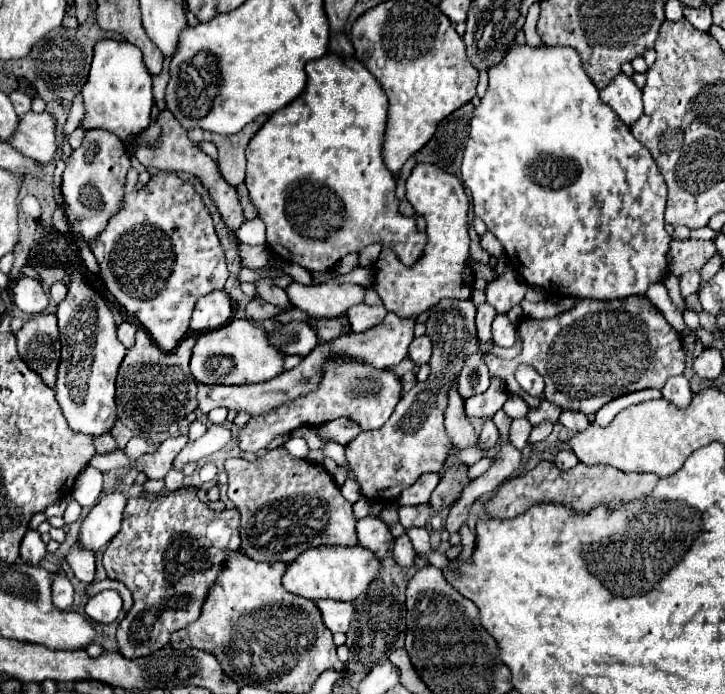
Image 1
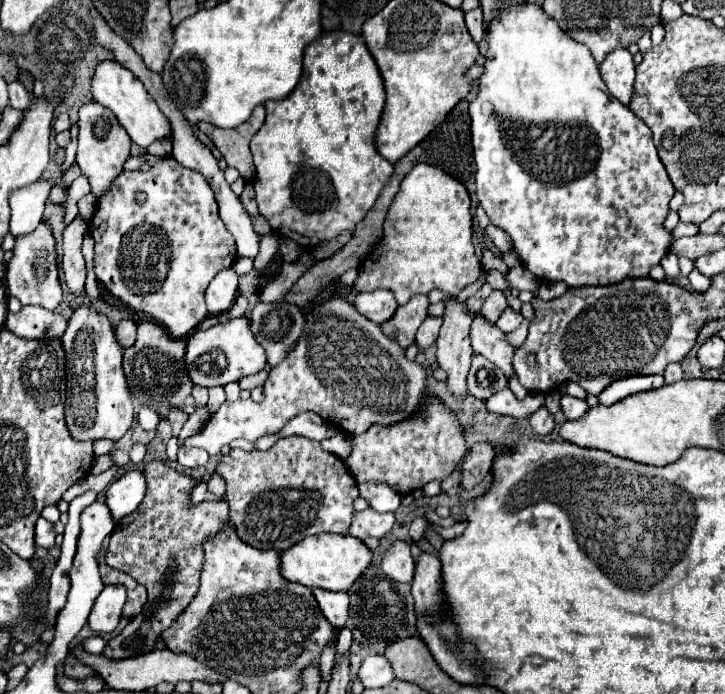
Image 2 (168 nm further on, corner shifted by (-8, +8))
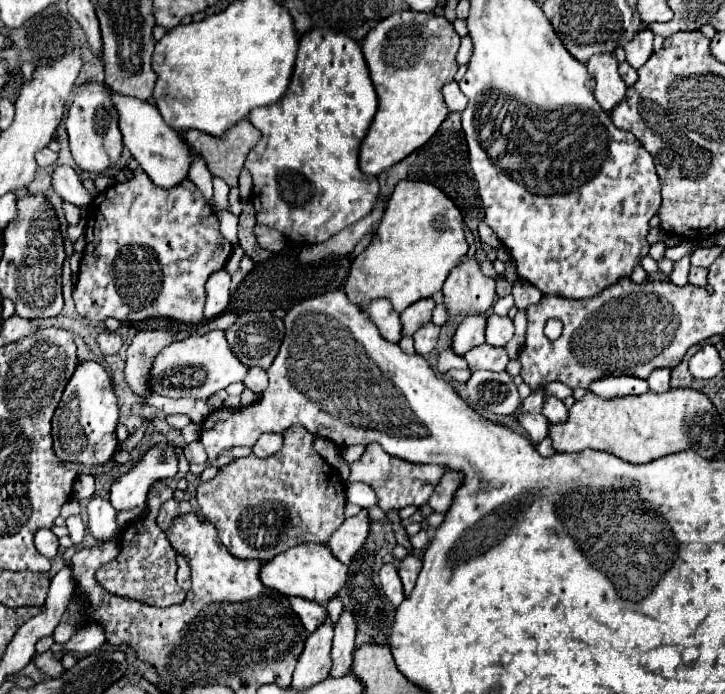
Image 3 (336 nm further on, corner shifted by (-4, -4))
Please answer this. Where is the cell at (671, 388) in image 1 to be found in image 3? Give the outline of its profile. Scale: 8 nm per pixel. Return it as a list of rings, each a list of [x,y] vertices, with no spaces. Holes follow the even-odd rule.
[[[656,368],[648,376],[648,386],[652,392],[668,392],[670,390],[670,370],[668,368]]]

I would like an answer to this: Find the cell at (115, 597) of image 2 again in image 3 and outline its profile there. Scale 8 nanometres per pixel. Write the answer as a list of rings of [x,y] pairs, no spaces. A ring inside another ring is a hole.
[[[88,624],[88,626],[80,628],[80,632],[76,632],[76,636],[72,636],[68,642],[54,644],[52,650],[56,654],[60,654],[60,652],[94,652],[104,642],[106,642],[104,628],[100,624]]]

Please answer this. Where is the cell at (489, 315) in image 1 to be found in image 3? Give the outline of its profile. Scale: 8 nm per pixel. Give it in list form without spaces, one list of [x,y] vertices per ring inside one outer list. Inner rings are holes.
[[[488,344],[472,348],[464,358],[470,370],[492,370],[492,372],[506,370],[506,364],[510,362],[504,348],[494,348]]]

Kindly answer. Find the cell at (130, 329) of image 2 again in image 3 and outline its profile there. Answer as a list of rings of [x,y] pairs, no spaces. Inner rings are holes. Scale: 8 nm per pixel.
[[[104,330],[98,338],[96,338],[96,344],[100,346],[100,350],[104,354],[118,354],[120,346],[122,346],[122,336],[118,332],[110,332],[110,330]]]

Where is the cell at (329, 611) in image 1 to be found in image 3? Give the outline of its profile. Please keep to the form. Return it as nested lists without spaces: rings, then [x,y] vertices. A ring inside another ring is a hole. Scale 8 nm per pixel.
[[[292,596],[288,598],[290,604],[292,604],[292,610],[298,614],[300,622],[304,624],[304,628],[308,632],[314,632],[326,618],[326,608],[318,602],[310,602],[310,600],[304,600],[304,598],[298,598],[298,596]]]

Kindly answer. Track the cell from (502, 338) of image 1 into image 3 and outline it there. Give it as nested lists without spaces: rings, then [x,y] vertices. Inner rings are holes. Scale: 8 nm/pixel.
[[[488,314],[486,318],[486,344],[506,346],[514,336],[514,324],[508,316]]]

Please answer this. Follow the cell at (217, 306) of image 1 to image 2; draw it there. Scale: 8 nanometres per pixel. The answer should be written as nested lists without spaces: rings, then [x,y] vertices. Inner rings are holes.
[[[232,268],[218,272],[210,282],[210,286],[206,288],[208,314],[216,316],[228,312],[234,306],[236,294],[238,294],[238,274]]]

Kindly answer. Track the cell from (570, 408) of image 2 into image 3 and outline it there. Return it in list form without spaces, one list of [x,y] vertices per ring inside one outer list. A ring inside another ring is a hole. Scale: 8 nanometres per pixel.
[[[548,396],[544,398],[544,406],[542,406],[542,414],[544,418],[550,422],[550,424],[560,424],[568,418],[568,410],[564,406],[562,400],[554,398],[554,396]]]

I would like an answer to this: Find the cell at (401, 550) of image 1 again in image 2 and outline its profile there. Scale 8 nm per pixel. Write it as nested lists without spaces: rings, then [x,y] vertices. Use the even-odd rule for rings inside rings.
[[[396,540],[392,548],[382,558],[382,570],[388,578],[396,582],[410,582],[414,576],[414,560],[410,546],[404,540]]]

